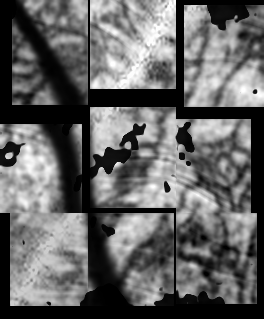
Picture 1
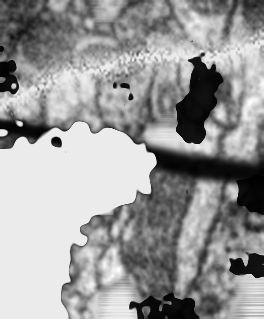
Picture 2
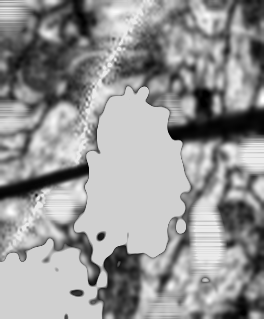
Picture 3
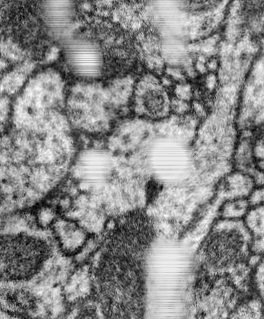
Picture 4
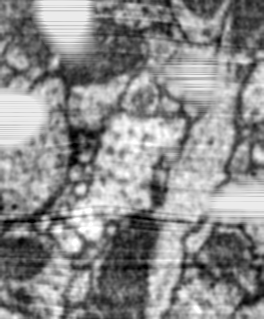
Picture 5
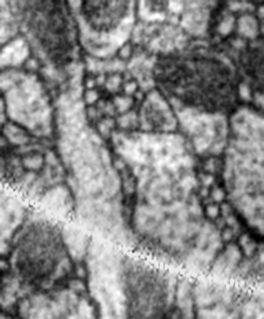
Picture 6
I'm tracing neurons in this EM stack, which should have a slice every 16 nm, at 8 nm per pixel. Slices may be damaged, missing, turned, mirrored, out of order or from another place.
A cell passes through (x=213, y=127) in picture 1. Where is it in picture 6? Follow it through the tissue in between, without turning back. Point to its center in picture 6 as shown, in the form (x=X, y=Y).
(x=27, y=107)

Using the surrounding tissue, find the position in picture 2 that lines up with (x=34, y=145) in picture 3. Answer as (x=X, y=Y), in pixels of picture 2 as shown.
(x=52, y=116)

